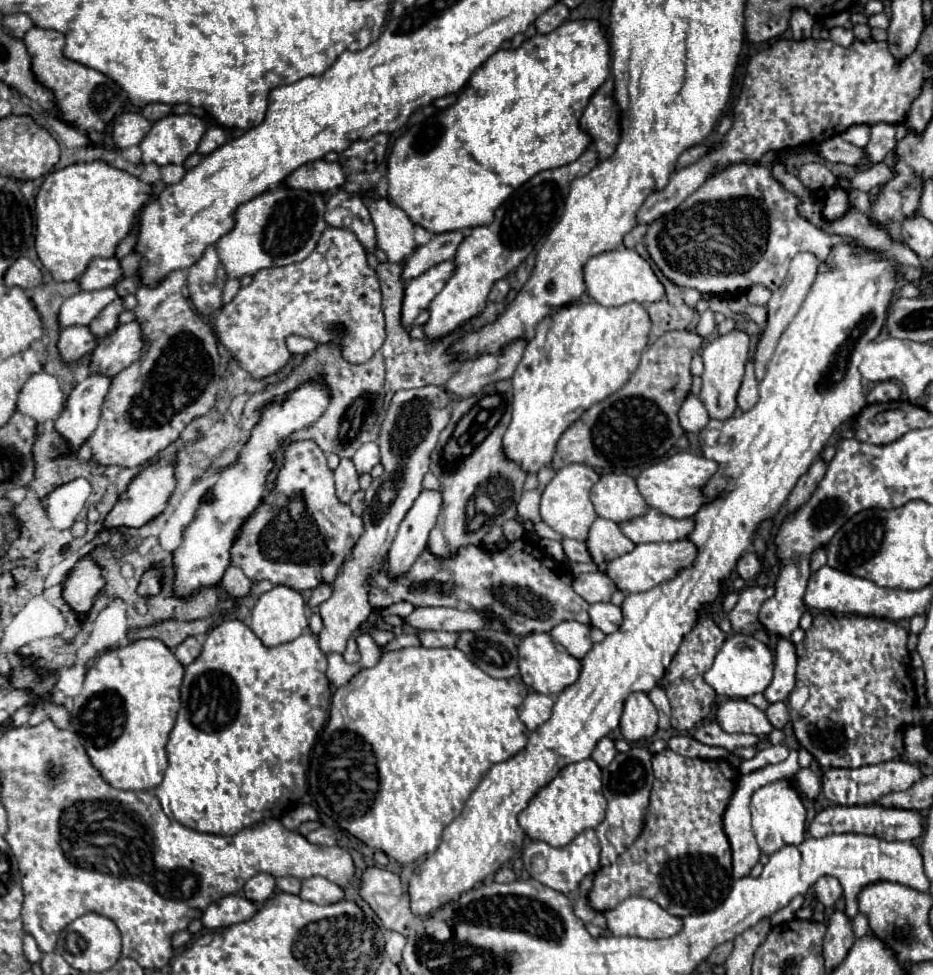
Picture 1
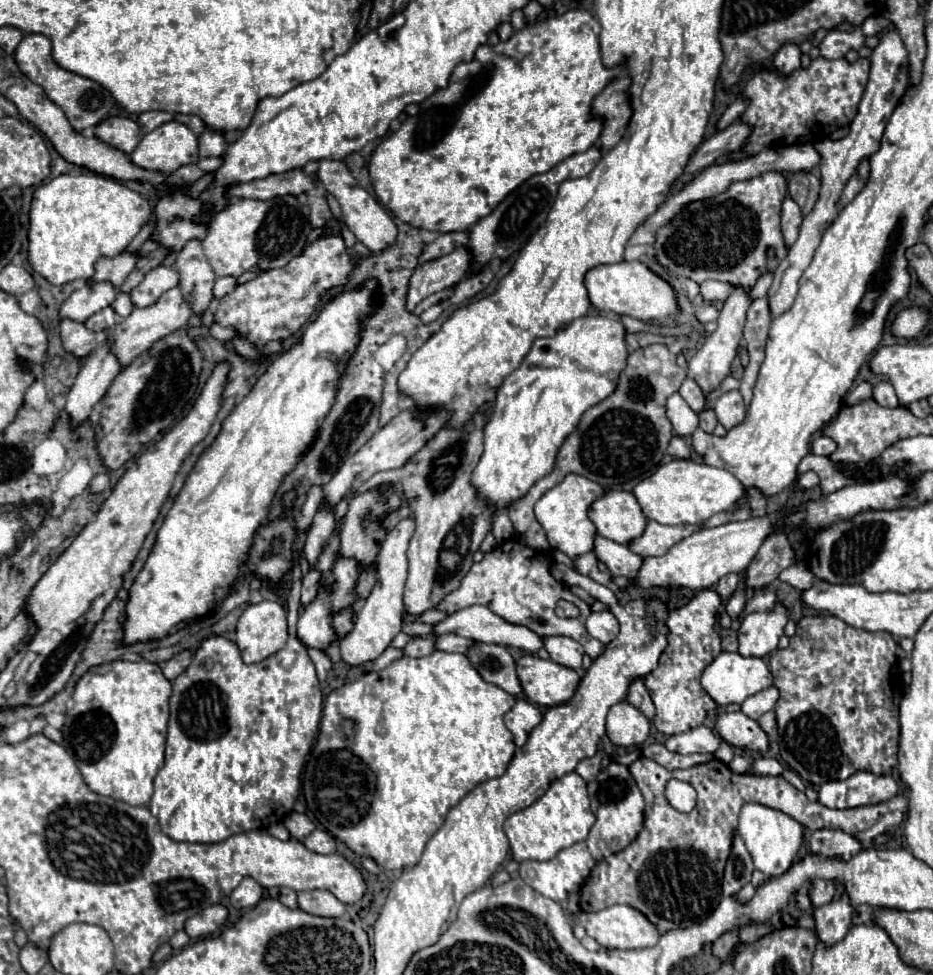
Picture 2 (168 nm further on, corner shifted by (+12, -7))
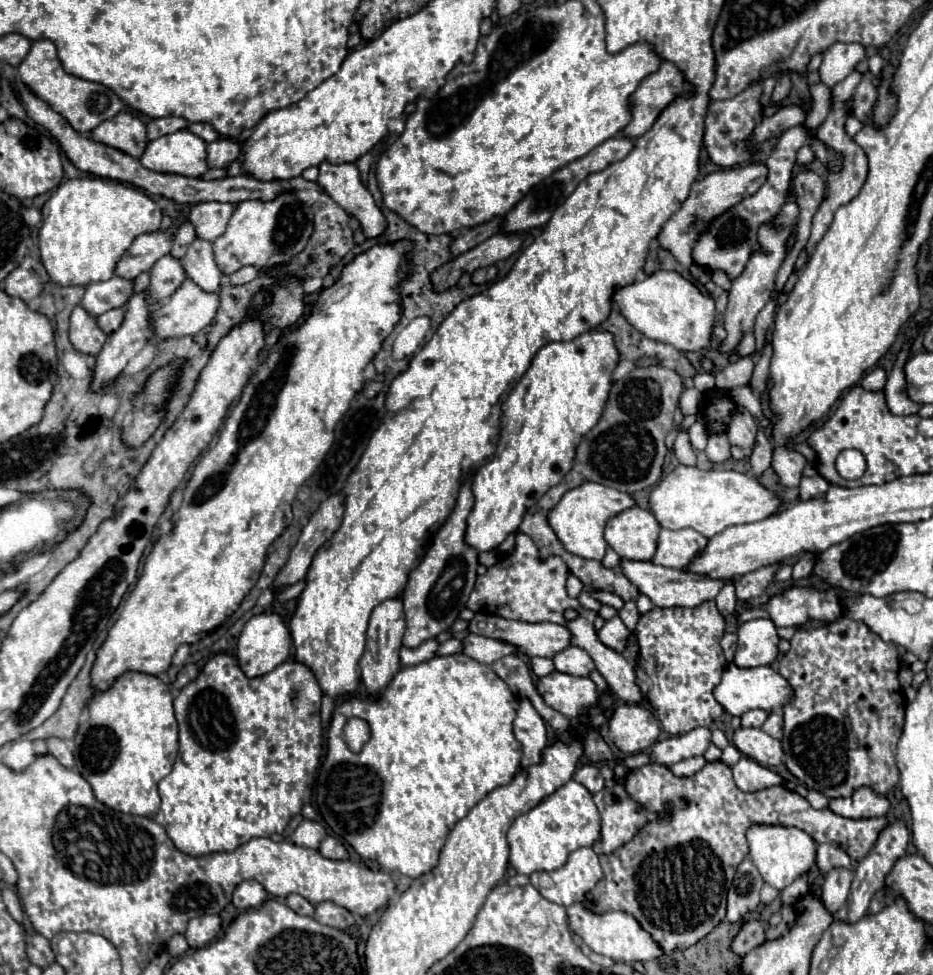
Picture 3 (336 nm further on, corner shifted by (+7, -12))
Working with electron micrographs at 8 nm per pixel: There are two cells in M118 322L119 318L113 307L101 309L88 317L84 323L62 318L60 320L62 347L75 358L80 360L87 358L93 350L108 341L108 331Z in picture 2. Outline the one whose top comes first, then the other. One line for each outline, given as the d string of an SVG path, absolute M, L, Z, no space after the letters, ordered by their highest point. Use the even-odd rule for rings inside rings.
M105 307L98 313L94 313L84 321L85 327L90 331L110 331L119 322L119 318L113 307Z
M73 319L60 320L60 337L64 351L73 354L75 358L87 358L90 353L108 341L108 331L90 331L84 323Z

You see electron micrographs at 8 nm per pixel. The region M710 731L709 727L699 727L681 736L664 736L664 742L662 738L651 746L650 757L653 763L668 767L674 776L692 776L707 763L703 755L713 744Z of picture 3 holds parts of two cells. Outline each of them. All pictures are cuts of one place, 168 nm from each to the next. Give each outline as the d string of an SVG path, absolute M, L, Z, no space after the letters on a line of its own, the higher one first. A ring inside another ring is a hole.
M699 727L681 734L681 736L664 736L656 741L649 750L653 763L668 766L687 760L688 758L703 756L712 743L712 734L709 727Z
M696 756L687 760L680 760L680 762L670 764L667 767L672 771L674 776L688 777L704 768L704 765L707 763L706 761L704 756Z

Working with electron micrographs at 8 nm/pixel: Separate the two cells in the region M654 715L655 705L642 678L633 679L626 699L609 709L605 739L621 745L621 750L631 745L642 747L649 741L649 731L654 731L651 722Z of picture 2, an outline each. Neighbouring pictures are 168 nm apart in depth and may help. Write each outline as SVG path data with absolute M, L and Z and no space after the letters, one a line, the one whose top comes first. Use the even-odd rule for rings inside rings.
M642 678L631 681L625 701L633 705L636 709L639 709L650 721L653 719L655 715L655 705L649 695L649 691L645 688Z
M623 700L613 705L606 717L606 736L611 743L627 747L642 747L649 739L649 731L654 731L652 722L639 711Z

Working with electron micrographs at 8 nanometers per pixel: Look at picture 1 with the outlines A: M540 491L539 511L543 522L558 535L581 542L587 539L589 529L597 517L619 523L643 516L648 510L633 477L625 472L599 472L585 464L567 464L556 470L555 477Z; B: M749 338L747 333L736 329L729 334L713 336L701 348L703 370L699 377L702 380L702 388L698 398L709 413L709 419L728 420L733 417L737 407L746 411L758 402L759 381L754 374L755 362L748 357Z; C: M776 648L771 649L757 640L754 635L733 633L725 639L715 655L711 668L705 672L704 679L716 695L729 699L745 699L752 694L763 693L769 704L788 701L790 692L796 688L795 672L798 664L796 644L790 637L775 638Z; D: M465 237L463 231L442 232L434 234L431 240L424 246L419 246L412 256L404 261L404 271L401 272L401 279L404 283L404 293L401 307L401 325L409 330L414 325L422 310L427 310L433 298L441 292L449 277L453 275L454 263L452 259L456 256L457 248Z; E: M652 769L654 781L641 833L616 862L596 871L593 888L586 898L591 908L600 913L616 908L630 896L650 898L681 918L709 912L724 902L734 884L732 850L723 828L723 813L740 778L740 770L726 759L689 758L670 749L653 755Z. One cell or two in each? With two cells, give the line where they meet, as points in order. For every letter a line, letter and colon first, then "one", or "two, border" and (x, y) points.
A: two, border (600, 472), (598, 479), (589, 490), (589, 499), (594, 512), (598, 516)
B: two, border (748, 359), (745, 362), (743, 376), (736, 394), (736, 404), (738, 406)
C: two, border (774, 653), (772, 677), (763, 692)
D: two, border (451, 260), (446, 259), (436, 263), (404, 283)
E: one

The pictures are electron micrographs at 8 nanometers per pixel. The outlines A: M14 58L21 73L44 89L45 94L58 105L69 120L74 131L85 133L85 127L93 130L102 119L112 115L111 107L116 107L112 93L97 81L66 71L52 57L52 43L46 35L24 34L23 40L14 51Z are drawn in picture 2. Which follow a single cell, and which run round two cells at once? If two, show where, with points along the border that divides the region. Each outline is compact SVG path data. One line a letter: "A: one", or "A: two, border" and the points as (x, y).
A: one

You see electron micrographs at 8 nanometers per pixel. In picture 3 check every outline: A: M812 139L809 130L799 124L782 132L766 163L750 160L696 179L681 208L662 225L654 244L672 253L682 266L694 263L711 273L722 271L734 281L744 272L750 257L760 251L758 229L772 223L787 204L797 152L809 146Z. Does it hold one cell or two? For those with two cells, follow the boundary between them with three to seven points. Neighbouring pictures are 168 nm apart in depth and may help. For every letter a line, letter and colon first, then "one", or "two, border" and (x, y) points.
A: two, border (766, 162), (768, 175), (757, 190), (716, 216), (698, 235), (690, 250), (693, 262)

